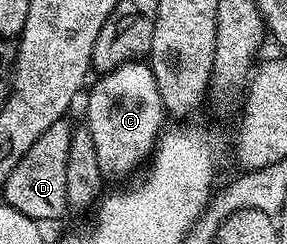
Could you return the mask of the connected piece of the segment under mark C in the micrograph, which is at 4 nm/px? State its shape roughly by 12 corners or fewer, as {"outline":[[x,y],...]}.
{"outline":[[152,66],[103,74],[86,124],[105,178],[151,158],[165,128]]}

